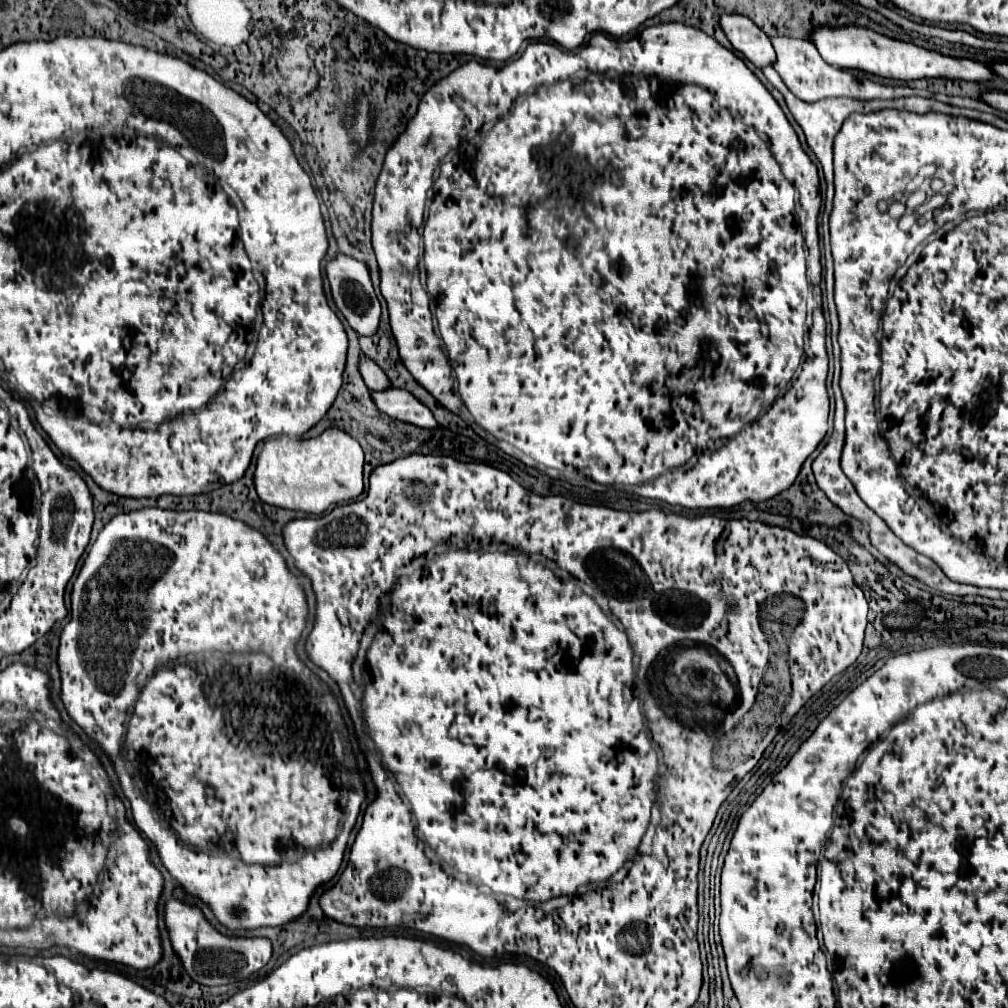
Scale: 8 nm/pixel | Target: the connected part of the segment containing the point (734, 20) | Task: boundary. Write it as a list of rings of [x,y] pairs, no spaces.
[[[740,15],[722,17],[722,29],[730,43],[734,45],[734,49],[740,51],[758,69],[776,63],[776,53],[768,35],[748,17]]]

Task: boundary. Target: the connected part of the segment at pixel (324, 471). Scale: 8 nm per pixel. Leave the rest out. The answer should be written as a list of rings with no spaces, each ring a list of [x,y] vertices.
[[[332,427],[316,439],[276,437],[268,439],[258,455],[254,485],[258,497],[268,505],[320,515],[330,507],[356,499],[364,491],[362,483],[364,451],[348,433]]]

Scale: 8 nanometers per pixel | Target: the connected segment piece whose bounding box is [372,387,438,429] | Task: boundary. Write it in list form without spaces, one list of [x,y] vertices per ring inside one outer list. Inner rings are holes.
[[[390,387],[384,393],[372,393],[372,399],[378,405],[378,409],[390,415],[392,419],[416,425],[420,429],[438,427],[432,411],[426,405],[422,405],[418,399],[414,399],[410,393],[404,393],[404,389]]]

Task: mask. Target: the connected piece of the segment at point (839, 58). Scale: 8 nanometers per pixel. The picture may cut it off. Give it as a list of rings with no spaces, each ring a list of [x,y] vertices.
[[[816,27],[812,31],[812,41],[826,63],[838,65],[844,69],[860,69],[864,73],[886,77],[886,79],[912,81],[912,79],[924,79],[924,77],[928,77],[928,79],[944,77],[944,79],[962,79],[962,81],[982,83],[982,81],[992,81],[996,77],[996,73],[990,69],[990,65],[970,61],[970,59],[946,57],[936,51],[926,51],[924,47],[916,47],[912,43],[888,39],[880,33],[862,29],[862,27],[840,27],[840,29]]]

